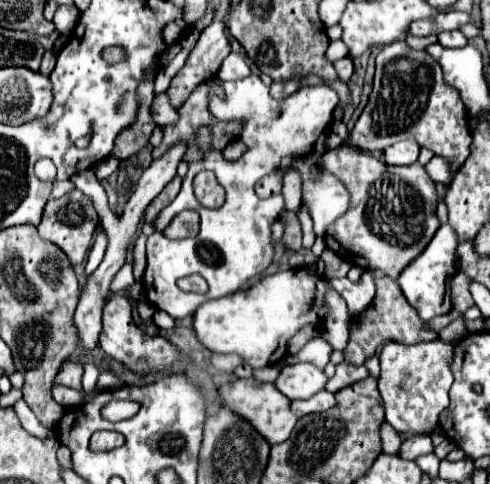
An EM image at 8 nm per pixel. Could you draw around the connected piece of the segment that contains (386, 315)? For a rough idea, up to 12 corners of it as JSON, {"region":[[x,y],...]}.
{"region":[[380,277],[352,319],[344,361],[362,365],[386,341],[438,339],[398,283]]}

